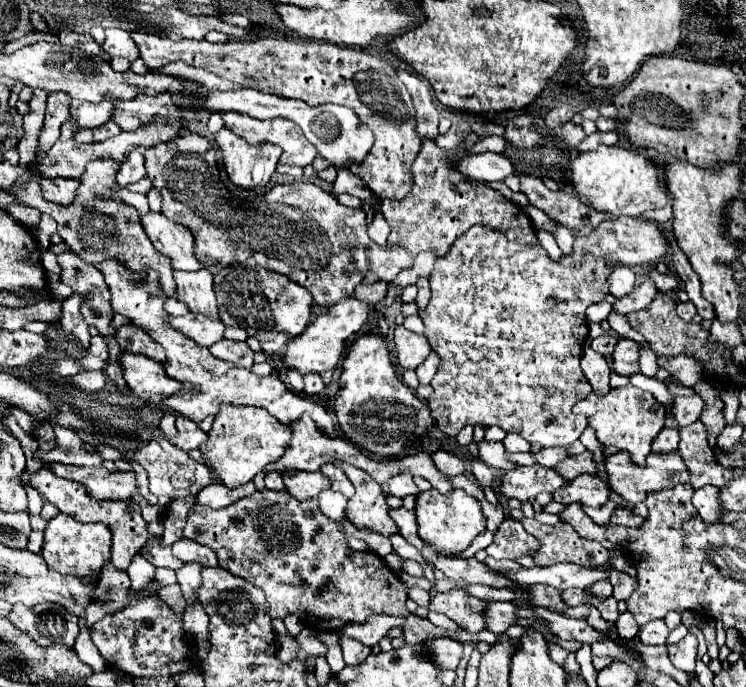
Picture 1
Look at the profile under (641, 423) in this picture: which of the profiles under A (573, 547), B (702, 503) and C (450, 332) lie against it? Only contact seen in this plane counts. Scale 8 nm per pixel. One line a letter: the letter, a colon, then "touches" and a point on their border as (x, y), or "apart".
A: apart
B: apart
C: touches (581, 414)

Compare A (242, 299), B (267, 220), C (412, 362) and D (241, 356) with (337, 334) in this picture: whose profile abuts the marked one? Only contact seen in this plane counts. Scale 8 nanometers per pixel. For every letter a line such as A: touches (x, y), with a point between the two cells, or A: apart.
A: touches (294, 338)
B: touches (338, 302)
C: apart
D: apart

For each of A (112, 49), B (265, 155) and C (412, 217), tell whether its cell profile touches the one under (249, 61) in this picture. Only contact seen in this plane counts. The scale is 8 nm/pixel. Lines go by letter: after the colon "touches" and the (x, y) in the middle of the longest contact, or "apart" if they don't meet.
A: touches (135, 44)
B: apart
C: touches (411, 178)

